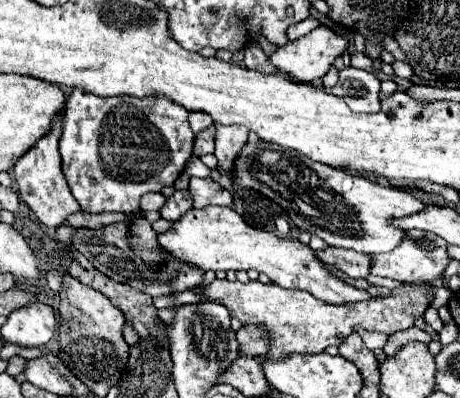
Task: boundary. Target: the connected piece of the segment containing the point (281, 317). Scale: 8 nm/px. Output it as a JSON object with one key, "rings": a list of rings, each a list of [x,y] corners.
{"rings":[[[215,279],[213,283],[195,289],[195,293],[201,297],[201,301],[225,305],[229,313],[243,325],[267,327],[267,331],[271,331],[271,335],[267,335],[267,339],[271,339],[267,359],[279,361],[291,355],[317,355],[323,353],[329,345],[341,345],[355,331],[355,327],[361,327],[365,331],[381,331],[387,335],[411,329],[415,325],[415,319],[425,313],[431,289],[425,283],[411,283],[401,289],[393,289],[391,297],[375,297],[363,303],[349,305],[329,305],[315,299],[307,291],[287,291],[277,287],[275,283],[263,285],[261,281],[239,283]]]}

